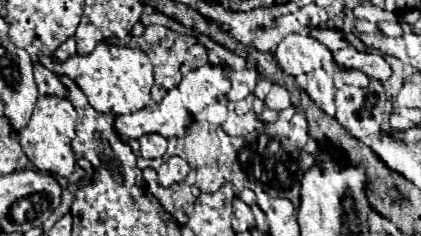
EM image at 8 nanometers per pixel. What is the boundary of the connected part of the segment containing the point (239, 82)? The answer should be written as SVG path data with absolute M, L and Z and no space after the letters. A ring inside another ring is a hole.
M245 67L243 71L229 71L231 89L227 93L227 101L239 101L239 99L245 99L247 95L251 95L257 79L259 79L259 73L251 67Z

